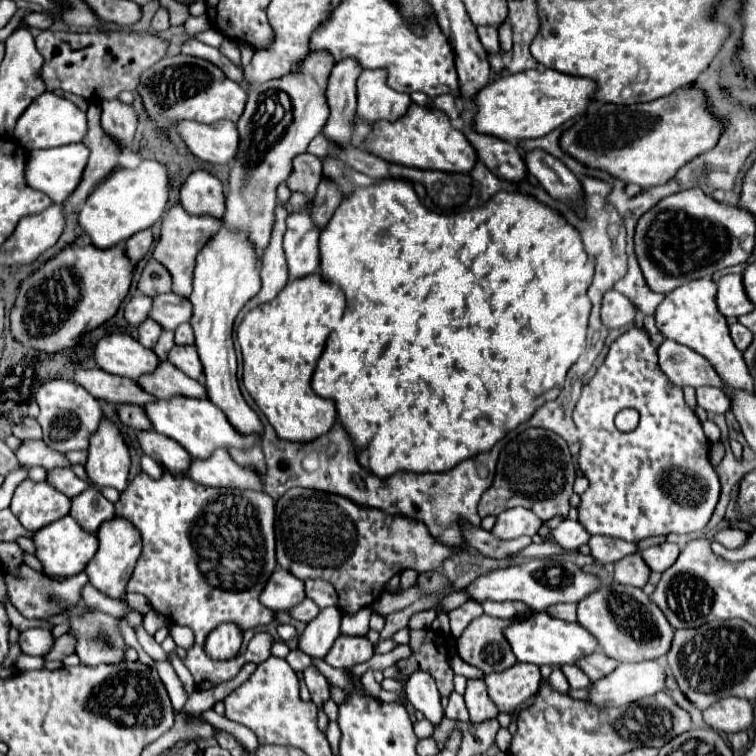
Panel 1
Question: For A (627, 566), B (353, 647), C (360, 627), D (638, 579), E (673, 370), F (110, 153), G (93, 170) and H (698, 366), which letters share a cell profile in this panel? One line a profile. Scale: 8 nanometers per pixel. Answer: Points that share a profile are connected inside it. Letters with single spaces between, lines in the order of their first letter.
A D
B
C
E H
F G

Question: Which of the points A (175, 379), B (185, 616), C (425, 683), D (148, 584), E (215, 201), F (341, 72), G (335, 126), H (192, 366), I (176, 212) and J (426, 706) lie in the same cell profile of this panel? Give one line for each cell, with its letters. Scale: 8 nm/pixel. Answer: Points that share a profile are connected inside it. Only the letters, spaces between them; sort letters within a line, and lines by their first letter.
A
B D
C J
E
F G
H
I

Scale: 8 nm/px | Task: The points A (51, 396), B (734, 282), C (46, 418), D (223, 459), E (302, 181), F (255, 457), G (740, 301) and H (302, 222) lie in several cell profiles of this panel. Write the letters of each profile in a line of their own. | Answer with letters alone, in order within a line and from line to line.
A C
B G
D
E
F
H

